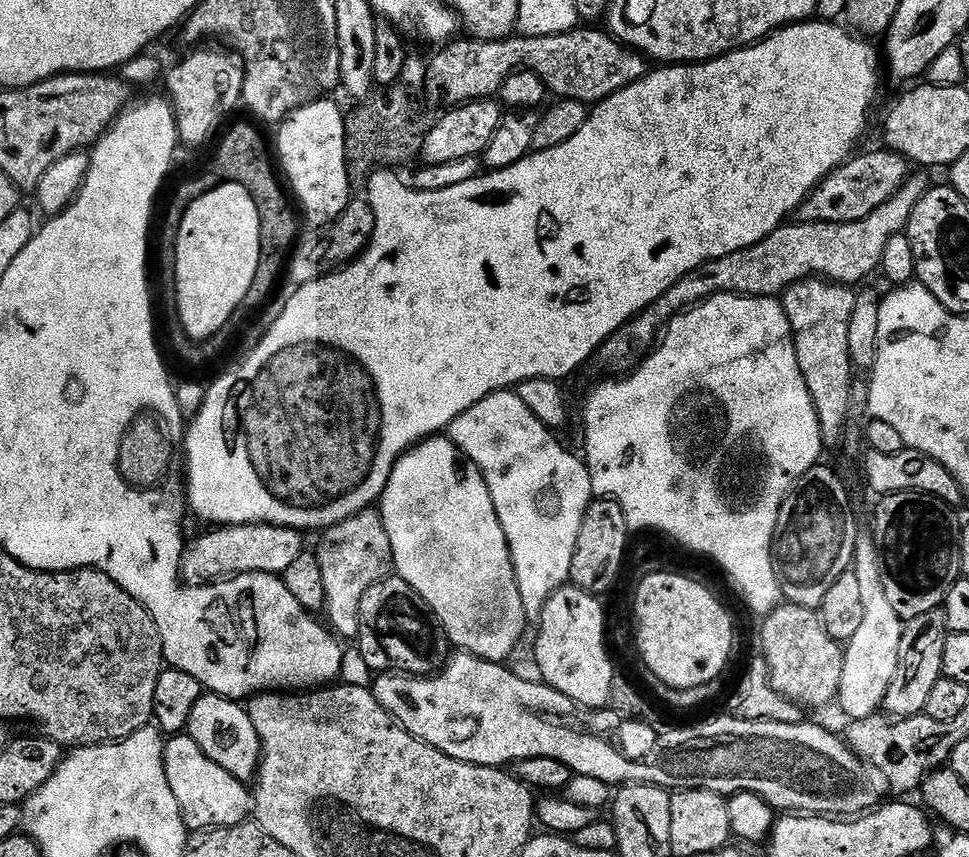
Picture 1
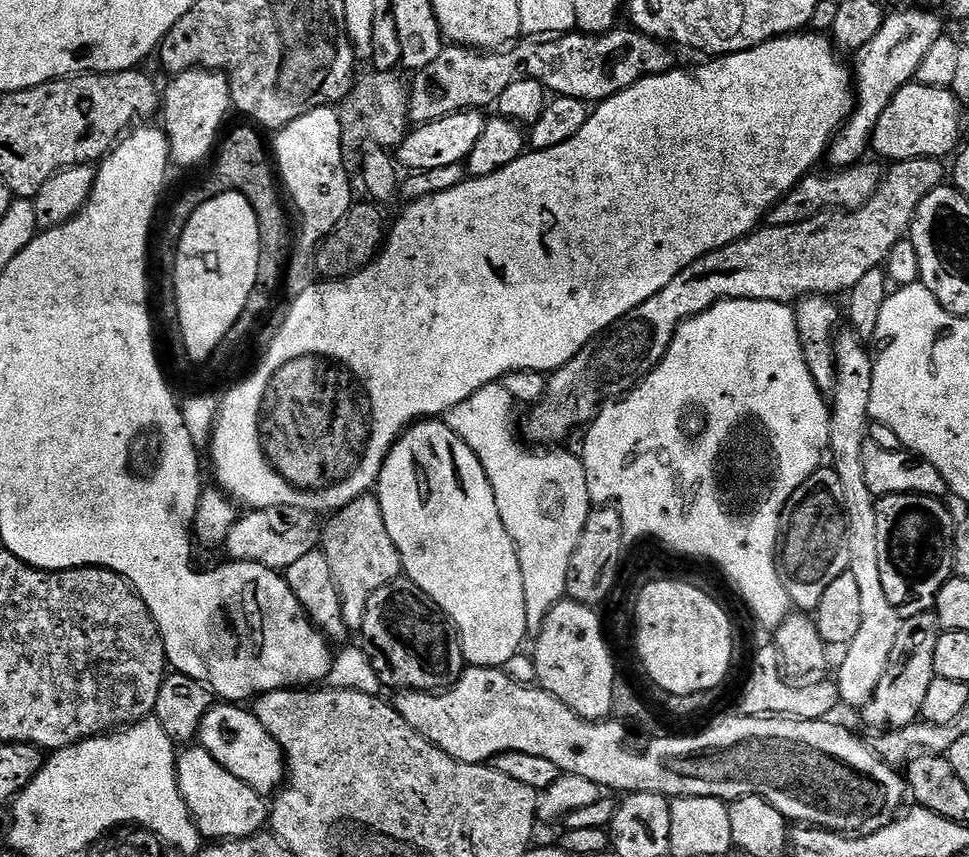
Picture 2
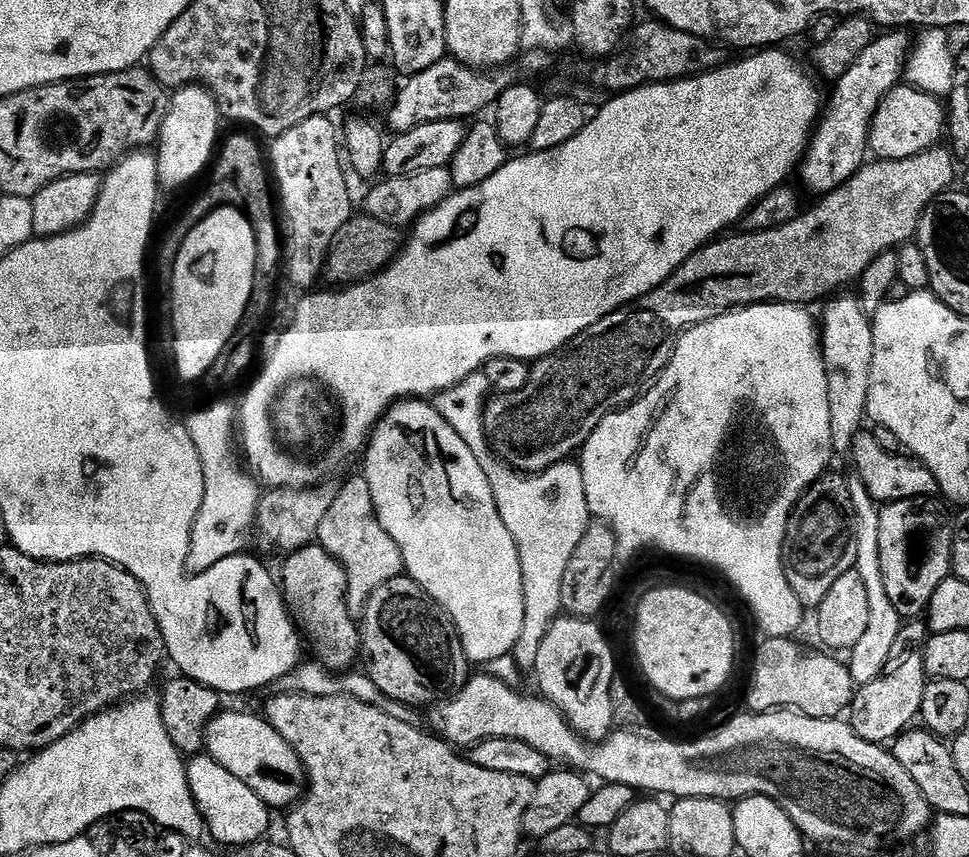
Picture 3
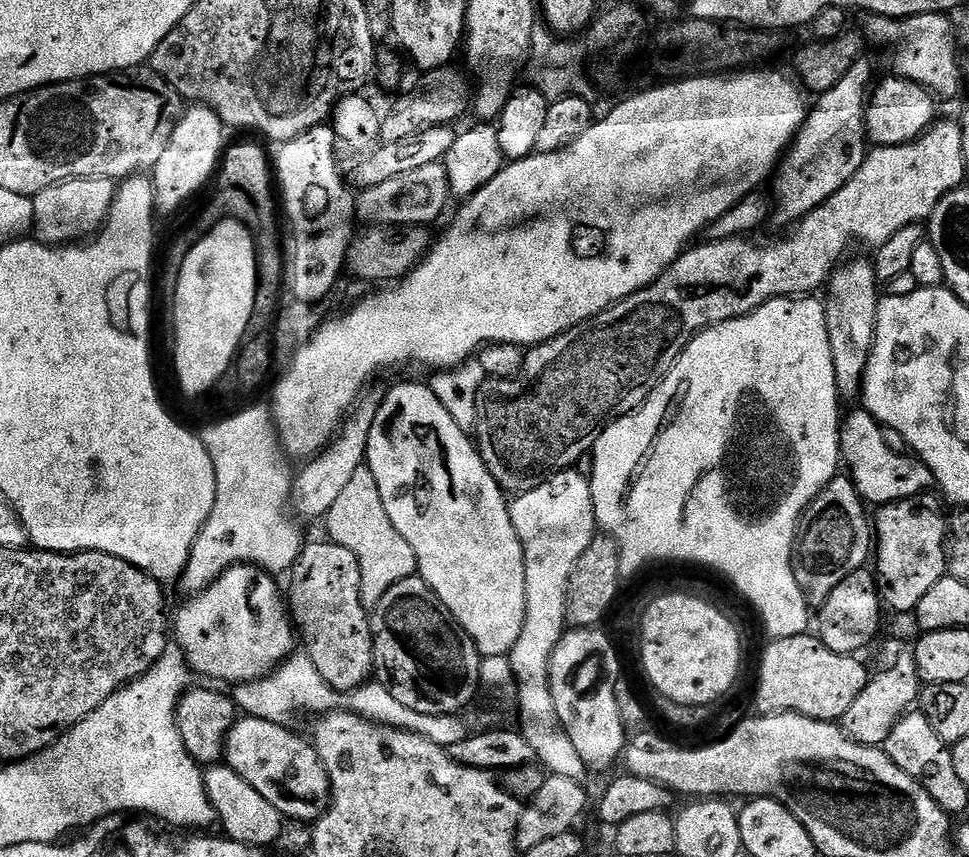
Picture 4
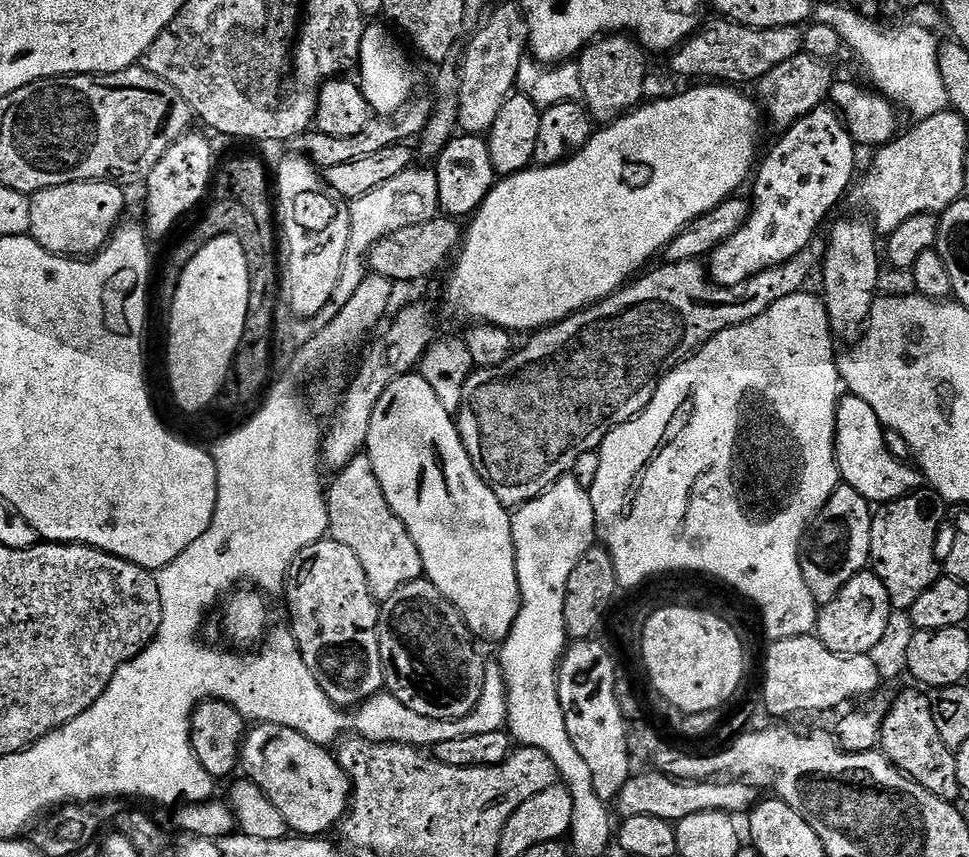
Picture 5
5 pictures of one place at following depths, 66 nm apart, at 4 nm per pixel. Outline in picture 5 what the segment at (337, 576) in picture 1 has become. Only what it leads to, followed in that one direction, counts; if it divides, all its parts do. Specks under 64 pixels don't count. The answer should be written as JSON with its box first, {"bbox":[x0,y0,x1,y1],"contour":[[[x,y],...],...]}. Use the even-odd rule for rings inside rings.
{"bbox":[326,455,424,602],"contour":[[[367,455],[355,456],[331,479],[332,485],[329,483],[326,488],[328,531],[331,539],[342,542],[342,546],[350,546],[350,550],[358,554],[373,600],[382,602],[390,598],[394,590],[421,579],[424,567],[418,546],[414,546],[414,538],[410,538],[406,526],[402,526],[400,519],[390,510]]]}

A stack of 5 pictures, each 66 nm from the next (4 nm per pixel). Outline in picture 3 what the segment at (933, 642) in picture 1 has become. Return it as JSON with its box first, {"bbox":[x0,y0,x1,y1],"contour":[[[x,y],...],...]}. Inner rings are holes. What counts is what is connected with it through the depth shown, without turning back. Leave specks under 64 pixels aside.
{"bbox":[850,619,930,745],"contour":[[[909,619],[901,627],[898,638],[894,642],[896,655],[888,661],[882,674],[874,678],[874,682],[859,685],[850,709],[850,723],[858,738],[871,744],[887,745],[895,741],[896,737],[911,725],[908,723],[912,719],[915,721],[919,717],[922,694],[930,683],[924,669],[923,653],[924,643],[928,641],[929,635],[927,623],[923,619]]]}

